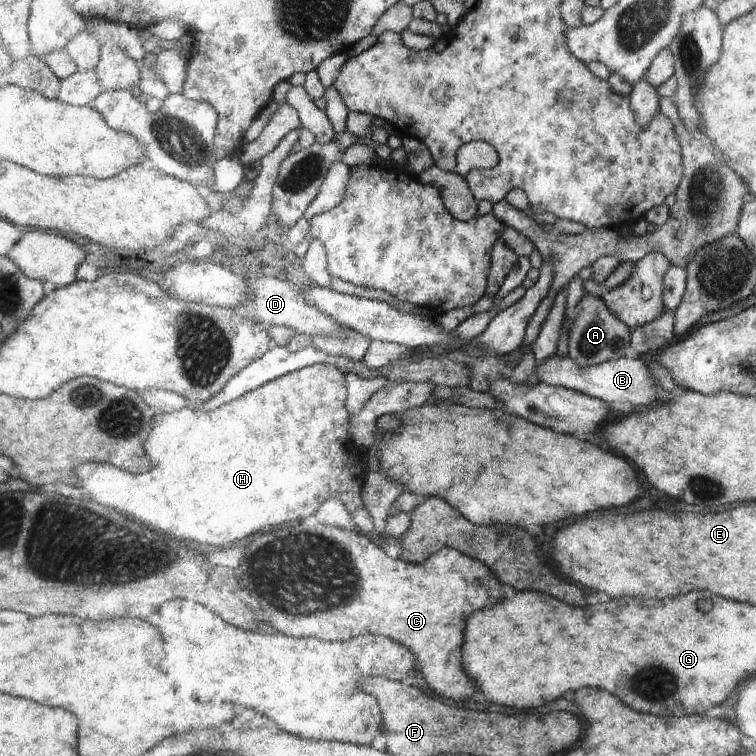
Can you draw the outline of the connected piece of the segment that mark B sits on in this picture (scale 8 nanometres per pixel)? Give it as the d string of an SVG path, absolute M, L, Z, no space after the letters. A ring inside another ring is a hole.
M554 355L544 364L537 365L536 372L542 383L572 389L588 396L594 396L605 403L628 402L636 406L660 406L654 394L654 380L648 374L648 366L640 358L622 357L599 365L584 367L577 365L570 356Z

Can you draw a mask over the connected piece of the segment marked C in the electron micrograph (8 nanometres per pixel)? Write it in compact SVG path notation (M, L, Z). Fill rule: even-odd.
M308 518L300 524L256 534L252 544L244 548L242 566L246 566L246 575L240 578L240 588L258 592L262 612L270 614L274 620L280 620L272 622L278 632L288 636L312 636L320 640L352 640L362 634L388 636L390 640L412 648L412 652L420 656L420 670L430 688L440 696L468 700L478 692L478 684L468 678L462 666L464 622L472 614L492 608L504 598L500 582L481 560L446 547L422 564L408 564L404 560L386 556L382 546L378 548L363 534L326 526L316 522L316 518Z

